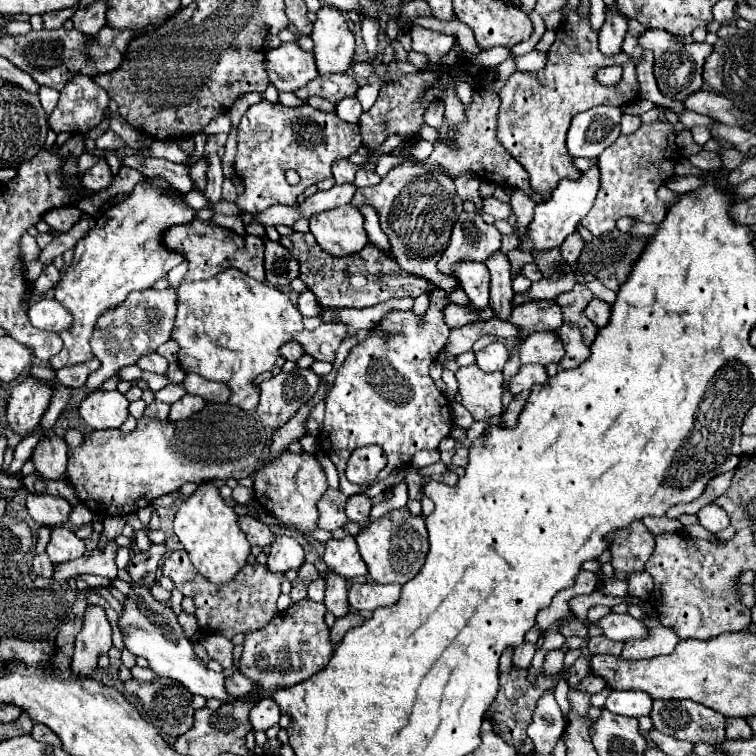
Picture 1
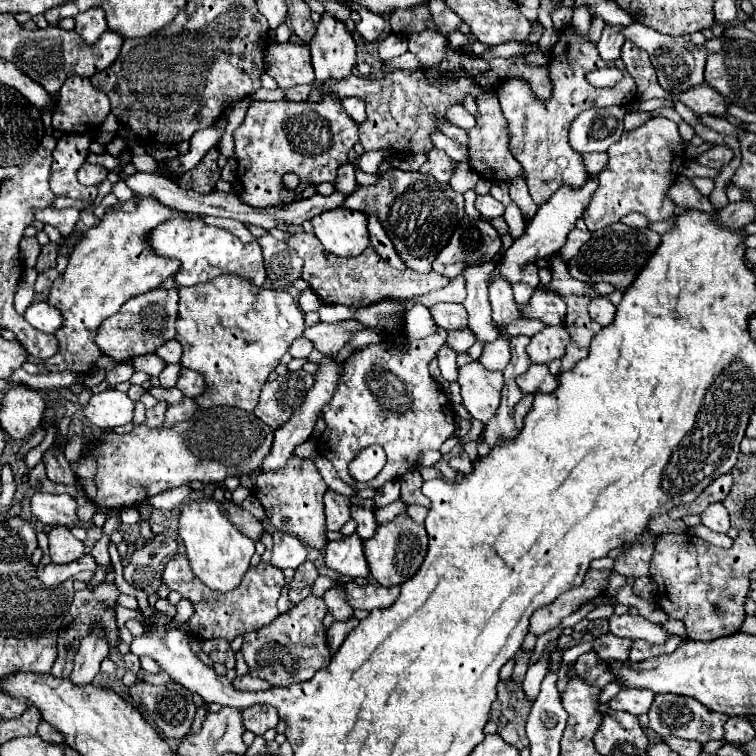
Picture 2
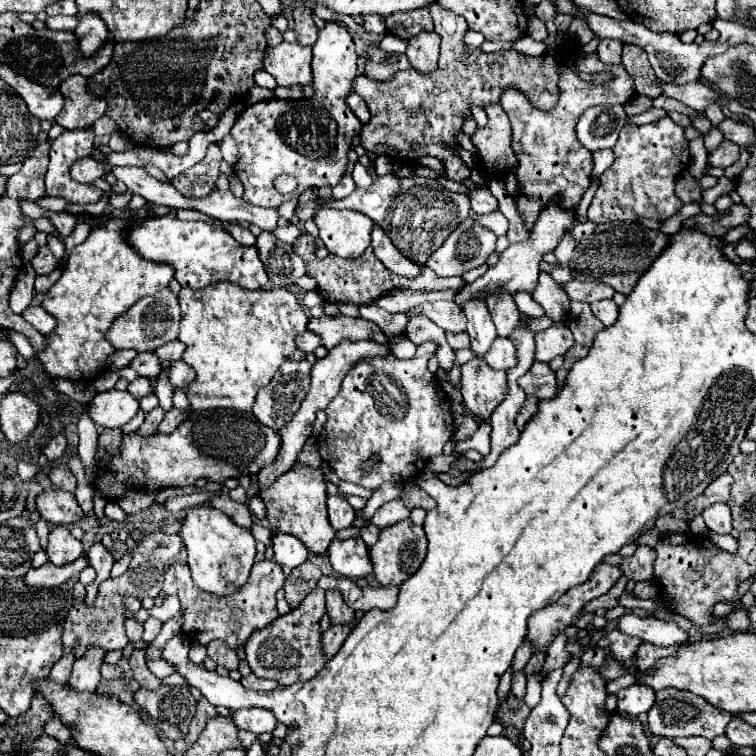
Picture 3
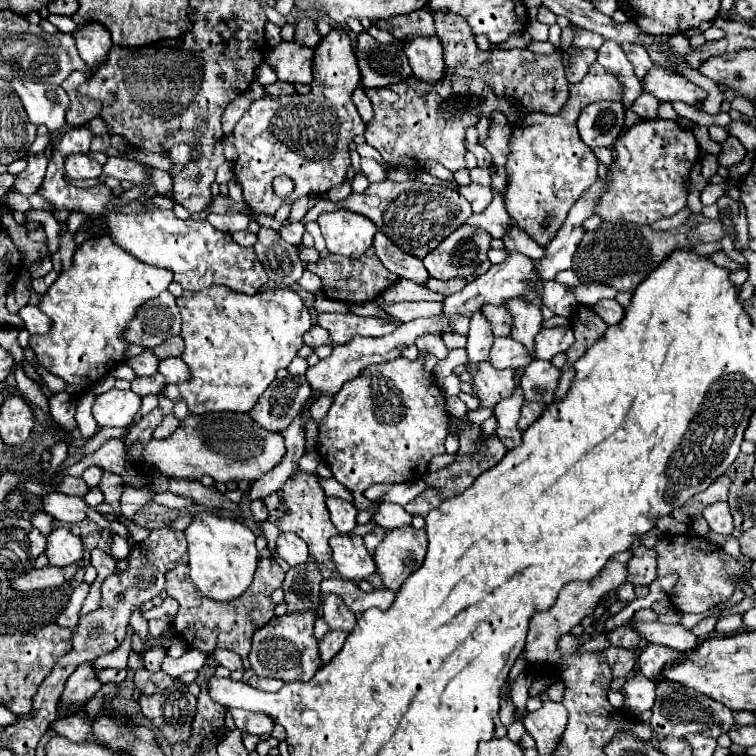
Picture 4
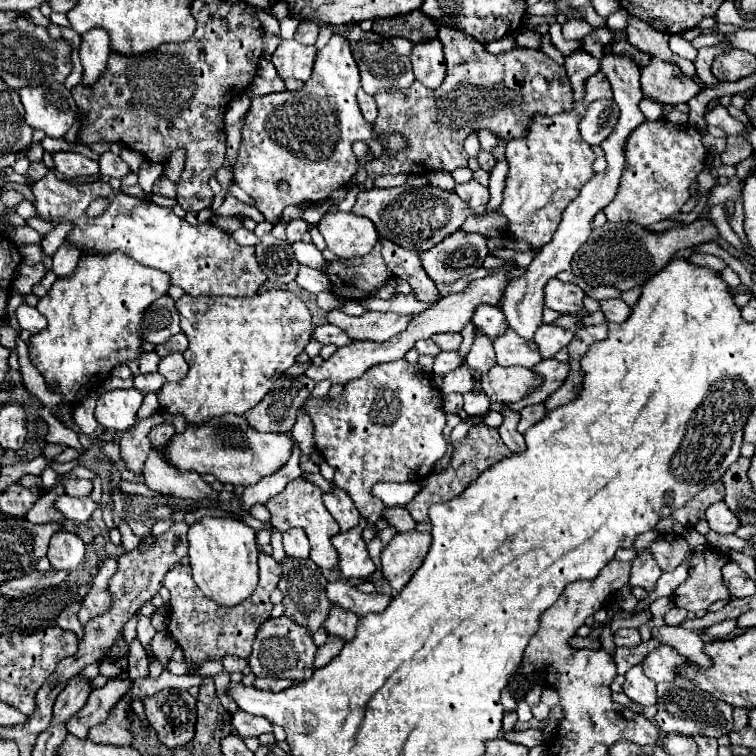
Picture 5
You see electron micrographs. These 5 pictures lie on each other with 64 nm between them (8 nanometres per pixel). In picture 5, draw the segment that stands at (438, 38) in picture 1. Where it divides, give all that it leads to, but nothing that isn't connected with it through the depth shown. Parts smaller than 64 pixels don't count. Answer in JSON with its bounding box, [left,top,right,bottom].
[412,38,446,88]

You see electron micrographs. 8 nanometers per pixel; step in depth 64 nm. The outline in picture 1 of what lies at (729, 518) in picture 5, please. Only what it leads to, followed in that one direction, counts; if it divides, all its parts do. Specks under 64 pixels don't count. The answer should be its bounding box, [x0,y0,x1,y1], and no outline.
[698,504,730,532]

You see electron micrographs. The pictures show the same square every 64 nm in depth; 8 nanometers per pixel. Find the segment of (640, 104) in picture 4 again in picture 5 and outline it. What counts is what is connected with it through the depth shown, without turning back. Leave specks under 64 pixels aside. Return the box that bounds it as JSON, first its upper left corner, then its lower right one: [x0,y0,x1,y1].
[640,100,662,120]

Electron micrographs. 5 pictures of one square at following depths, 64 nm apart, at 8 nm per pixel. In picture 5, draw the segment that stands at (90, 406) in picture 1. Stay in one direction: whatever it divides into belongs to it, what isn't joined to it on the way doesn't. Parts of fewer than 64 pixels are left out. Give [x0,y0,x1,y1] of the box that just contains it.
[96,388,144,432]

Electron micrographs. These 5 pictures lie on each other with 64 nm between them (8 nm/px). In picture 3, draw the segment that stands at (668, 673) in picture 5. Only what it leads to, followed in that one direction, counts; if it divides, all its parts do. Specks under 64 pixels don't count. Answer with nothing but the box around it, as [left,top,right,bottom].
[636,642,678,672]

